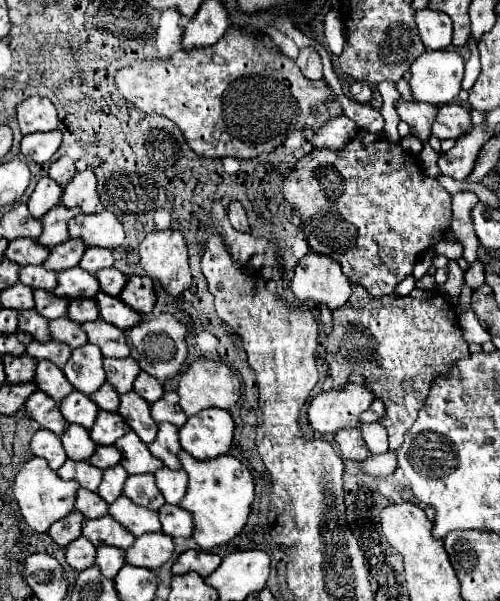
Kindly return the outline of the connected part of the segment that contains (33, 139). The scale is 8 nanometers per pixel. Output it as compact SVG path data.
M59 130L35 132L35 134L29 134L29 136L23 136L21 154L27 160L43 164L43 162L49 162L49 158L57 152L59 144L61 144L61 132Z

